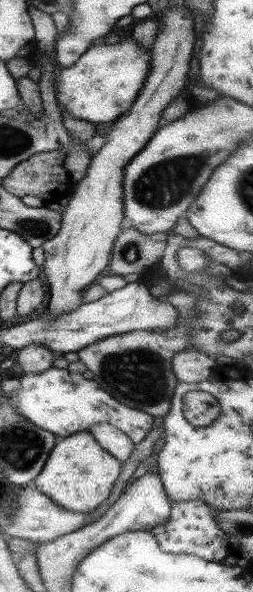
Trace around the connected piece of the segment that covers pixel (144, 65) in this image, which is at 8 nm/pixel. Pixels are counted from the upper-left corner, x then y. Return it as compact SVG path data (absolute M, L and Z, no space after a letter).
M121 34L114 44L88 47L74 64L62 68L56 76L57 108L77 120L92 122L102 127L109 125L118 117L124 116L134 103L148 75L148 63L150 50L138 46L131 35L126 37Z

